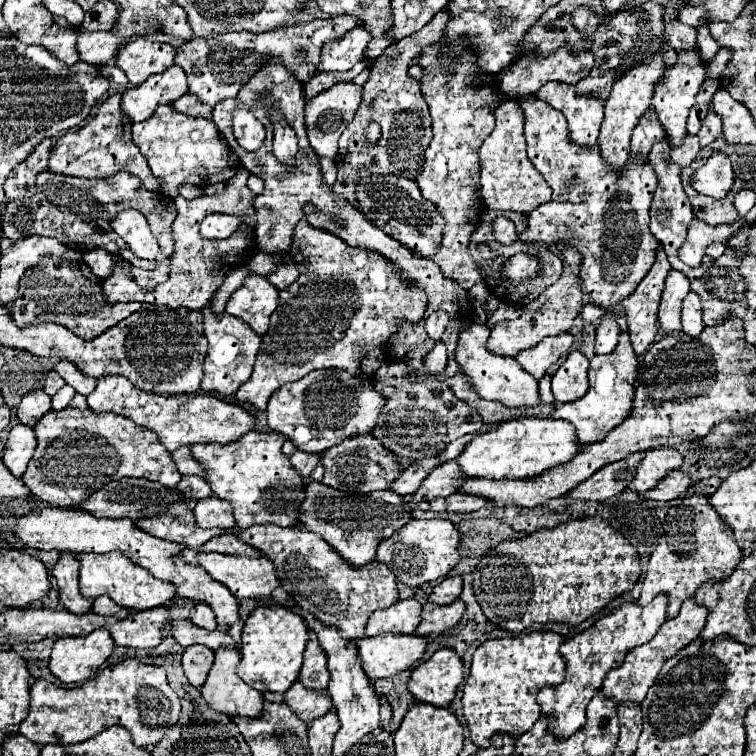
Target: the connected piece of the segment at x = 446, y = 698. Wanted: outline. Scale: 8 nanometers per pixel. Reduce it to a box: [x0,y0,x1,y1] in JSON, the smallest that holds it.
[408,648,464,708]

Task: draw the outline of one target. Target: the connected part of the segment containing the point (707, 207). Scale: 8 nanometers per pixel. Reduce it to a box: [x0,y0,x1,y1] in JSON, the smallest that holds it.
[680,166,740,224]

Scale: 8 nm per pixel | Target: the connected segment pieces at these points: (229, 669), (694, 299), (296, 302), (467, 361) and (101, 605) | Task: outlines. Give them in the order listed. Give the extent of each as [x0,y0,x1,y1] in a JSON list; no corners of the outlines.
[[200,646,262,718],[682,292,702,336],[236,222,428,410],[456,324,538,406],[92,596,130,618]]

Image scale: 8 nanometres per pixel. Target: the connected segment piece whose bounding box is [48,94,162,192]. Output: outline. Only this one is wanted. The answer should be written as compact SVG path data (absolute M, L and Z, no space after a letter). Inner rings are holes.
M120 94L110 96L106 102L100 104L98 114L82 128L70 130L60 136L50 152L50 172L66 174L66 176L80 176L80 178L108 178L116 172L130 172L138 176L146 190L162 192L162 182L152 176L148 162L140 156L136 144L132 144L132 120L124 116L120 108Z

